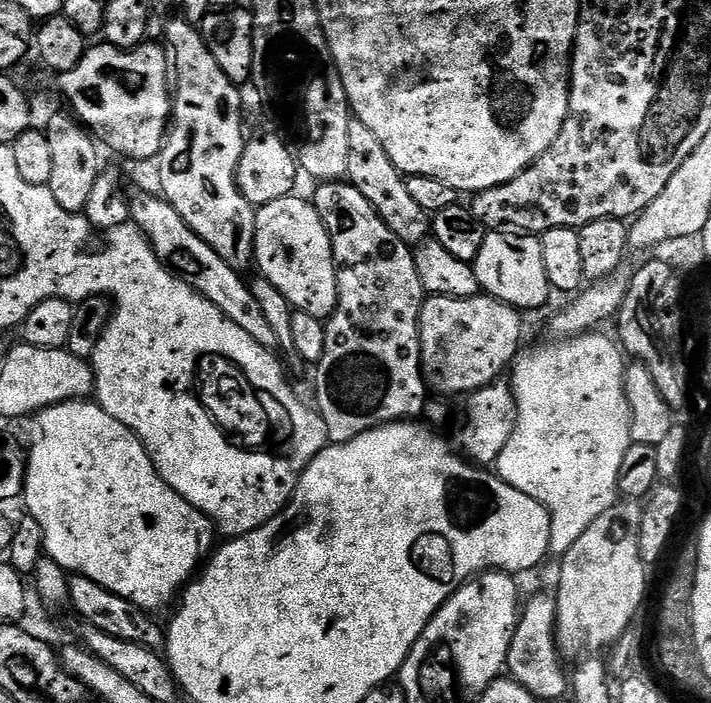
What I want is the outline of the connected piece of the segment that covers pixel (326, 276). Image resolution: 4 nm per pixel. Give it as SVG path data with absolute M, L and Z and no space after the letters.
M300 194L266 202L256 209L256 258L259 275L286 298L298 312L327 321L338 302L336 285L336 259L332 253L330 234L311 199L303 200Z

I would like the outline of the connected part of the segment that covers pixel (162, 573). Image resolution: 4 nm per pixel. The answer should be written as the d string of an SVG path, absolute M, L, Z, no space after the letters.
M87 399L67 400L61 404L52 404L49 408L44 408L31 417L30 424L32 424L32 449L29 447L26 452L22 504L28 507L27 515L38 522L47 556L54 558L54 562L58 562L58 566L62 566L65 572L85 576L90 578L90 582L98 582L98 586L118 594L118 598L126 598L130 602L134 602L134 606L138 606L143 612L156 614L159 608L166 607L168 603L171 605L181 595L185 585L197 575L205 557L213 551L212 531L214 532L214 525L212 521L194 506L190 506L190 502L186 502L186 498L179 496L157 474L156 466L149 458L148 451L144 449L140 439L126 426L122 426L122 422L118 422L118 418L106 414L106 410L102 410L99 404L89 402Z

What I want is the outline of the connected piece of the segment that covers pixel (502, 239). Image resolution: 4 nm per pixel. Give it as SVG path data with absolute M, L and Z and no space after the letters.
M492 230L485 235L482 250L474 262L476 277L481 289L511 308L540 308L548 300L550 285L546 274L546 262L542 262L540 236L521 234L516 230Z

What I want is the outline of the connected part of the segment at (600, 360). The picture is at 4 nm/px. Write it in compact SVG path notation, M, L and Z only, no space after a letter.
M593 330L582 336L553 339L553 344L525 347L510 365L510 383L516 395L516 425L494 468L500 479L514 486L514 490L530 494L534 502L548 511L552 519L550 552L556 558L568 553L598 514L606 514L610 506L618 503L622 458L626 458L626 450L632 445L632 415L624 388L626 356L613 337L611 340L602 333Z

